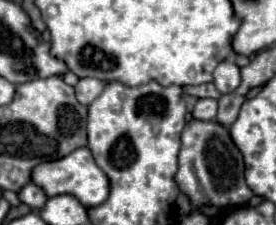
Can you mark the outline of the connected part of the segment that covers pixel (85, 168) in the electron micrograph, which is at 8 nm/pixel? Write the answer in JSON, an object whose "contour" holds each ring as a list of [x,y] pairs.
{"contour":[[[77,148],[75,152],[71,152],[69,156],[61,158],[61,160],[55,160],[55,162],[45,162],[45,164],[39,164],[33,174],[33,184],[41,186],[47,196],[55,196],[55,194],[71,194],[75,196],[85,208],[95,208],[99,206],[101,202],[107,200],[109,196],[109,178],[107,174],[95,164],[89,148]]]}

